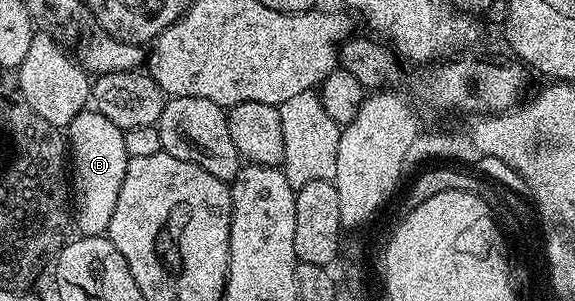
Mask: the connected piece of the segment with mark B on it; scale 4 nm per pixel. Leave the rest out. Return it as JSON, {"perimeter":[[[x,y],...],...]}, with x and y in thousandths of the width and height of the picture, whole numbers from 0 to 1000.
{"perimeter":[[[167,362],[141,369],[117,425],[117,502],[123,518],[123,728],[141,781],[183,781],[193,708],[207,671],[207,625],[221,575],[226,525],[217,439],[200,402],[186,402]]]}

